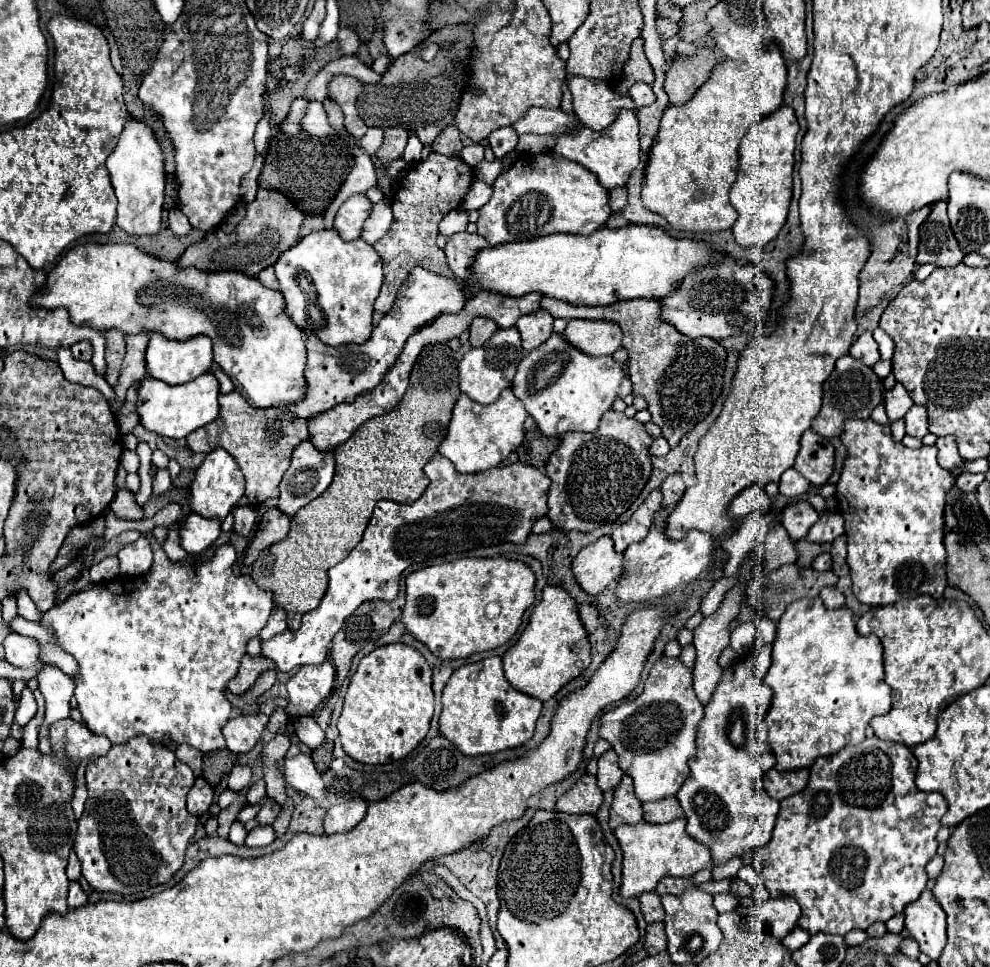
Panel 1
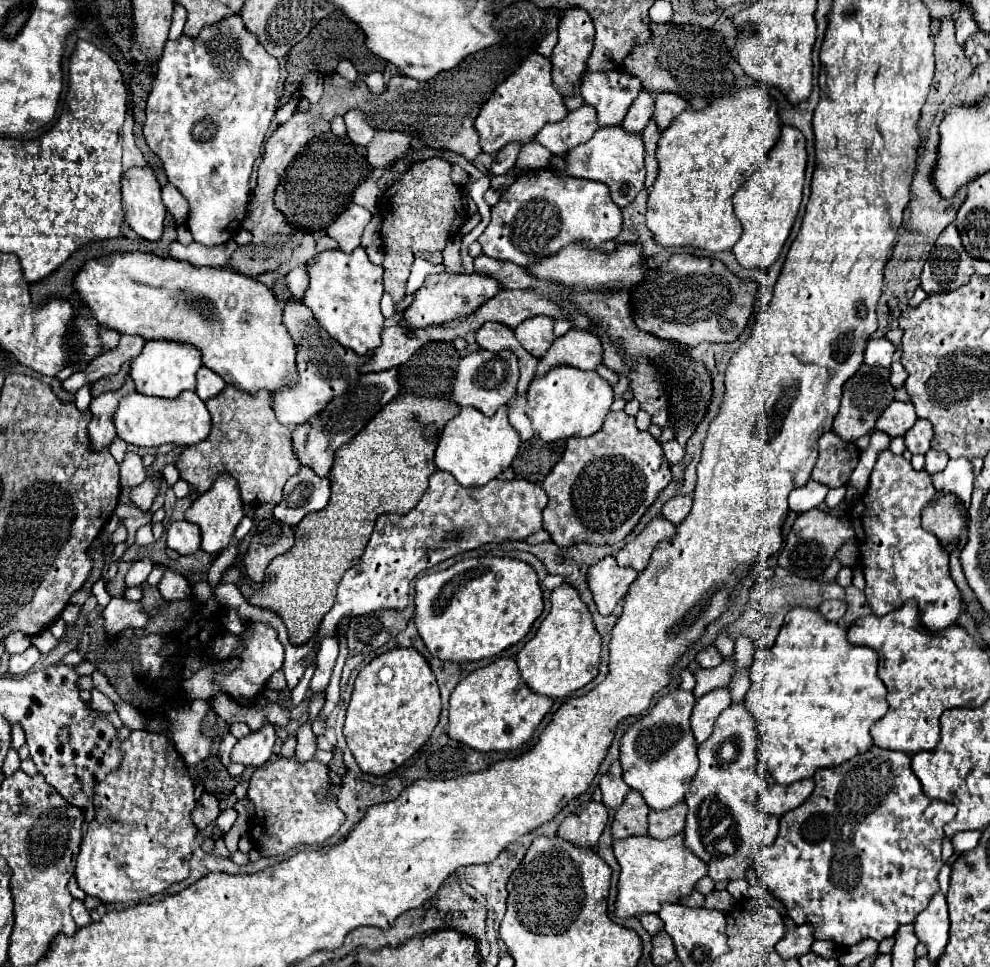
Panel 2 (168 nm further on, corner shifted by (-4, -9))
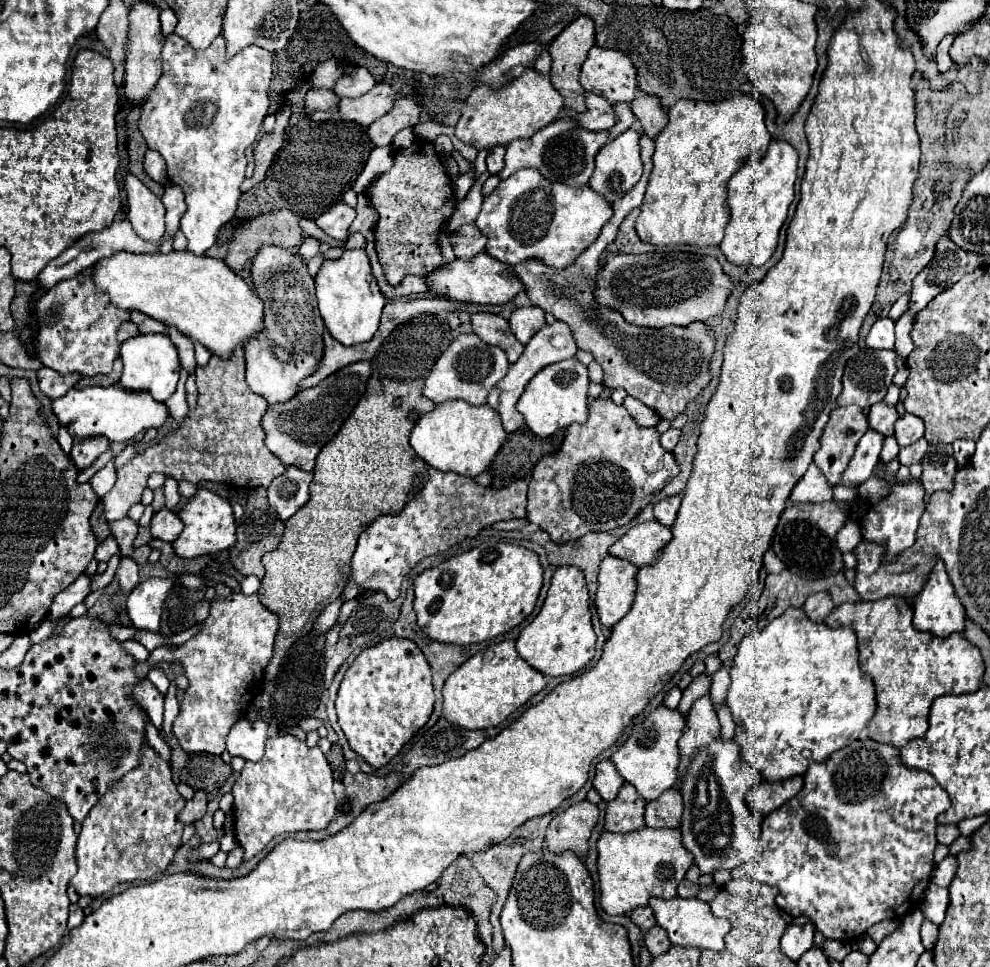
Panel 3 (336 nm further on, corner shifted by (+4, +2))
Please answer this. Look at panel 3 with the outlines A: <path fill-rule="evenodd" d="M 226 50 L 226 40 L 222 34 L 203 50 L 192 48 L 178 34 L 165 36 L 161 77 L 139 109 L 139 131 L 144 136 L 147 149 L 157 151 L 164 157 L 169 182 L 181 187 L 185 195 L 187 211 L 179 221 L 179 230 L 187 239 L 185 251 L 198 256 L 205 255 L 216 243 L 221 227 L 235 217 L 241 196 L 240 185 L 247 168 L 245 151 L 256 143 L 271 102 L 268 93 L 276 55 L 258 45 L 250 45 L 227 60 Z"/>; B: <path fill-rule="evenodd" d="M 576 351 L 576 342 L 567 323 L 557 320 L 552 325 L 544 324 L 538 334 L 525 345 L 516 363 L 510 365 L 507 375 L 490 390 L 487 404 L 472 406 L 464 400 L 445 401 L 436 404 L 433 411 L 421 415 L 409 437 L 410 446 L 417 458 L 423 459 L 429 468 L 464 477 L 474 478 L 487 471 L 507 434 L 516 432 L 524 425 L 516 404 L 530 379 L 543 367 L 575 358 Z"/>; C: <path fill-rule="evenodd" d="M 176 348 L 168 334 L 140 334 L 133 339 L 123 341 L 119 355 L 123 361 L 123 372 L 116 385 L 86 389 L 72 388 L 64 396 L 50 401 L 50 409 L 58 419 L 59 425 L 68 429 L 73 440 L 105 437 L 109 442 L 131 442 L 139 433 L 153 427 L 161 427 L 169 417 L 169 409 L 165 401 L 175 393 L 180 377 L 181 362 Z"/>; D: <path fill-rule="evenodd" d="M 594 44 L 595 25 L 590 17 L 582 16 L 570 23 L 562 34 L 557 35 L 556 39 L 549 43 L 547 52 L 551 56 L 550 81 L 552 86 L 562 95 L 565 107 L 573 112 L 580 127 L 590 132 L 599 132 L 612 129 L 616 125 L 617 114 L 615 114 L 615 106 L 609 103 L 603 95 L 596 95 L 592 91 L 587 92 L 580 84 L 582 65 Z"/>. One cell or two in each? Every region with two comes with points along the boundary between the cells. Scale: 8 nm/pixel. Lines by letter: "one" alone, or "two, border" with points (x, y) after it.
A: one
B: two, border (487, 403), (499, 416), (501, 426), (506, 434)
C: two, border (117, 384), (132, 391), (146, 391), (154, 399), (164, 403)
D: two, border (587, 92), (584, 96), (586, 109), (583, 112), (573, 112)

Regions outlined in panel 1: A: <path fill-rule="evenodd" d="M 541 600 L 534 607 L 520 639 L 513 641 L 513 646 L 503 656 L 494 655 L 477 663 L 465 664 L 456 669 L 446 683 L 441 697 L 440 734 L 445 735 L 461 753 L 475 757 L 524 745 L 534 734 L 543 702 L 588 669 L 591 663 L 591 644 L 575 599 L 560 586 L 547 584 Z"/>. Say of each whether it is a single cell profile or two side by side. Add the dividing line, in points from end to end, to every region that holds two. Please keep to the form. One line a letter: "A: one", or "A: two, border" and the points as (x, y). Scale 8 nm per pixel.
A: two, border (503, 656), (502, 668), (505, 678), (516, 689), (543, 701)

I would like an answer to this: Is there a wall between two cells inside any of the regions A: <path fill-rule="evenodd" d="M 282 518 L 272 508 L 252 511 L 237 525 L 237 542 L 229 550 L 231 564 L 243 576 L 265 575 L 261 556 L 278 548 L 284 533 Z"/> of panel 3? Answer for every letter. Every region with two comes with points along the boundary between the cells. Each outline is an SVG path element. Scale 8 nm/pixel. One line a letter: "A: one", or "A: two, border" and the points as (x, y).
A: one

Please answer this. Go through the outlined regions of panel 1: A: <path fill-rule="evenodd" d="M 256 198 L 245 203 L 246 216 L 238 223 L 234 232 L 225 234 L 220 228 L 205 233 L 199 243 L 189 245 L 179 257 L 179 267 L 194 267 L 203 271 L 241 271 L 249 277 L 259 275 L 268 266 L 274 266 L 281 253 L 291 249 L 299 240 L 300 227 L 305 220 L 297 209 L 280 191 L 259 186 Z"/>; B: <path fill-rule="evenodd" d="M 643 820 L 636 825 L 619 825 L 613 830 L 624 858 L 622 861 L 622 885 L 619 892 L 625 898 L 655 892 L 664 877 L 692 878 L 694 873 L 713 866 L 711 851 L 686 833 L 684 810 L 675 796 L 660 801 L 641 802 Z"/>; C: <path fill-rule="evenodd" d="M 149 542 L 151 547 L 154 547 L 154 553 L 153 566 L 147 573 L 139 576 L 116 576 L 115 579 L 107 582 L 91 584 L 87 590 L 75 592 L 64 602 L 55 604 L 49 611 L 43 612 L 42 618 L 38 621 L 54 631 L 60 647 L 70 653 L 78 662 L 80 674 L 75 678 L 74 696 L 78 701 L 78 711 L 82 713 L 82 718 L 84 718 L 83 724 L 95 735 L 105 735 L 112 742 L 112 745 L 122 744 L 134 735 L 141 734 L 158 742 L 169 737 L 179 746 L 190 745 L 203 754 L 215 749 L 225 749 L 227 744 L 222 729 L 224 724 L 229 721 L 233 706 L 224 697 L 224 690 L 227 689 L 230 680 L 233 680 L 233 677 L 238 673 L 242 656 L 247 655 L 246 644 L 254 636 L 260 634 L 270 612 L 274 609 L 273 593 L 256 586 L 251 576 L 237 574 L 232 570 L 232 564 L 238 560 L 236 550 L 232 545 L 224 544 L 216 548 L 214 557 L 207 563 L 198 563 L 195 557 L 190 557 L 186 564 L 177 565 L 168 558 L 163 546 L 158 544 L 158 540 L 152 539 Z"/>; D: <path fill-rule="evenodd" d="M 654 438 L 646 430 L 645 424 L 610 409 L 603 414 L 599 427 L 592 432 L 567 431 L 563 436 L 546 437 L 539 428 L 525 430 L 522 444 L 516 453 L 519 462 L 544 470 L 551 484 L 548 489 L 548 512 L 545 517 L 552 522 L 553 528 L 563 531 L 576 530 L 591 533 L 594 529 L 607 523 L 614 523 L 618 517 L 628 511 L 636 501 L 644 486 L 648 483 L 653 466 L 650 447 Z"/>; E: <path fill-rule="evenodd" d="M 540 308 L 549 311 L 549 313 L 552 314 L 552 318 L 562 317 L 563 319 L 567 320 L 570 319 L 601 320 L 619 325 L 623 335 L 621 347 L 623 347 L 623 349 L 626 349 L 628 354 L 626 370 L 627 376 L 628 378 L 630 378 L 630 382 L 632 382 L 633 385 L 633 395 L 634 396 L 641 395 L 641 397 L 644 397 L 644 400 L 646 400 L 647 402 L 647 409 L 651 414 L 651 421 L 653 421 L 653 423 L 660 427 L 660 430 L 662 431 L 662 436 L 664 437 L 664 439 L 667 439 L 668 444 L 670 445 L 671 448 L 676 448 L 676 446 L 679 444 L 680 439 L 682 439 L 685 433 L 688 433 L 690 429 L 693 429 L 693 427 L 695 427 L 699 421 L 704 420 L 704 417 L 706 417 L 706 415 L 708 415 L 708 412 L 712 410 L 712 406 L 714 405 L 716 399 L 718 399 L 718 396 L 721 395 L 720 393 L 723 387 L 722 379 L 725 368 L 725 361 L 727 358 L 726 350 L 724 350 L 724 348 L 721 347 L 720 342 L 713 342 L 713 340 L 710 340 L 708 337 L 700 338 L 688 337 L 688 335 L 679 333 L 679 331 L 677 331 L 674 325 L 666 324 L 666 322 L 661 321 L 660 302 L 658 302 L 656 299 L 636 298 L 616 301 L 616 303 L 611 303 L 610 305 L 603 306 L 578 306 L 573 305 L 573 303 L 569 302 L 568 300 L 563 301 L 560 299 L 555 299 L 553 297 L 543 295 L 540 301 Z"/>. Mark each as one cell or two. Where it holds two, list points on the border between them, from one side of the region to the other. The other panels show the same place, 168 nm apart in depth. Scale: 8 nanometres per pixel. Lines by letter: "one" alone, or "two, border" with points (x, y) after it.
A: one
B: two, border (684, 818), (680, 817), (663, 823), (652, 823), (643, 820)
C: one
D: two, border (560, 437), (559, 443), (549, 455), (544, 469)
E: one

